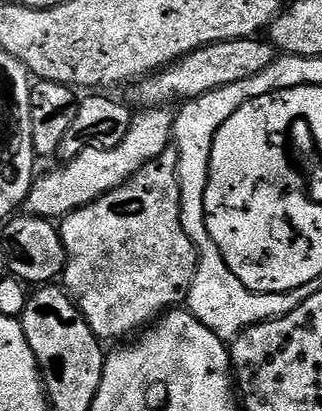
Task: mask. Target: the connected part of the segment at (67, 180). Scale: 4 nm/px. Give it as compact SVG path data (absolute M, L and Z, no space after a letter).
M146 107L133 114L128 135L116 147L111 149L85 149L70 161L59 164L59 169L37 178L30 194L26 196L25 212L31 217L61 219L72 211L100 199L108 191L128 180L140 167L144 167L152 159L156 159L165 149L171 148L174 136L173 112L166 107Z

